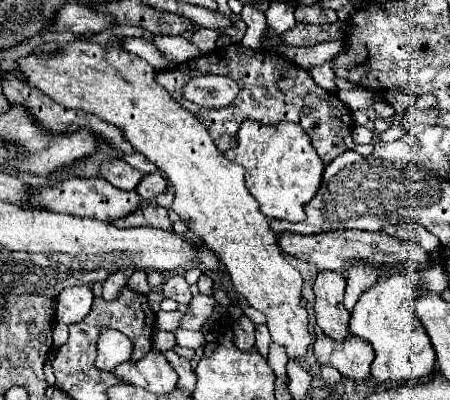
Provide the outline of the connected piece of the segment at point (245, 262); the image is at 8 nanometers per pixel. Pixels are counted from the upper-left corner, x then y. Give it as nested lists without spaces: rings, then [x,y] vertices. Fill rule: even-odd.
[[[74,40],[70,42],[62,54],[52,54],[50,58],[42,60],[40,56],[30,54],[28,58],[18,60],[18,70],[26,74],[28,82],[42,90],[46,96],[50,96],[54,102],[66,106],[66,108],[78,108],[88,114],[94,114],[118,128],[124,130],[126,140],[142,152],[158,170],[162,170],[172,188],[174,188],[174,202],[172,210],[180,216],[180,220],[186,224],[186,228],[202,240],[210,250],[218,254],[218,258],[226,264],[232,284],[236,292],[240,292],[248,304],[256,310],[260,310],[268,322],[268,330],[274,344],[280,344],[286,348],[286,356],[290,360],[304,360],[312,338],[308,332],[308,314],[300,306],[300,288],[302,288],[302,276],[300,272],[282,256],[280,246],[276,242],[274,232],[268,226],[268,218],[260,212],[258,202],[252,198],[252,194],[244,186],[244,168],[236,162],[230,162],[220,150],[216,150],[206,126],[190,114],[186,108],[182,108],[156,80],[152,66],[142,60],[136,54],[130,54],[120,48],[106,48],[92,42]]]

